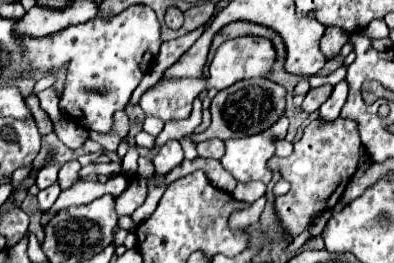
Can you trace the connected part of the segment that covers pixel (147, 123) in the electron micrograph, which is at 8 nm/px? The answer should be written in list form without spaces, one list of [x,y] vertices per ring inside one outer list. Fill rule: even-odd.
[[[147,116],[143,122],[143,130],[156,137],[163,130],[164,122],[155,117]]]

